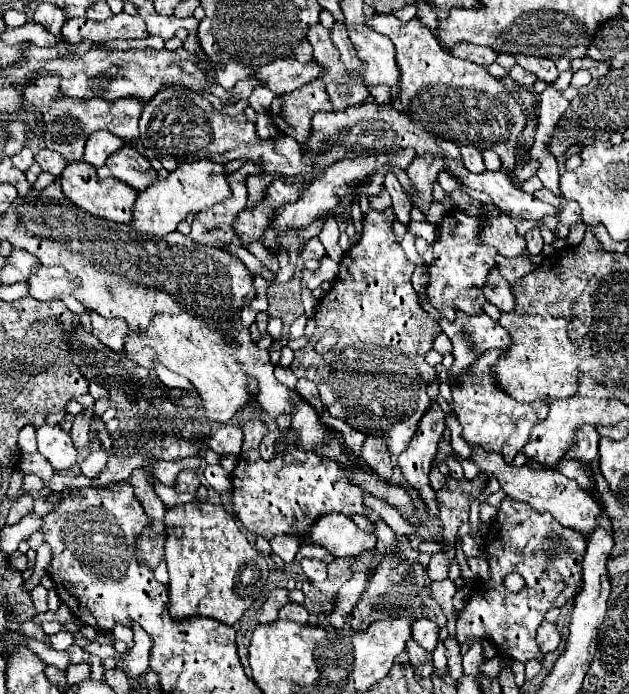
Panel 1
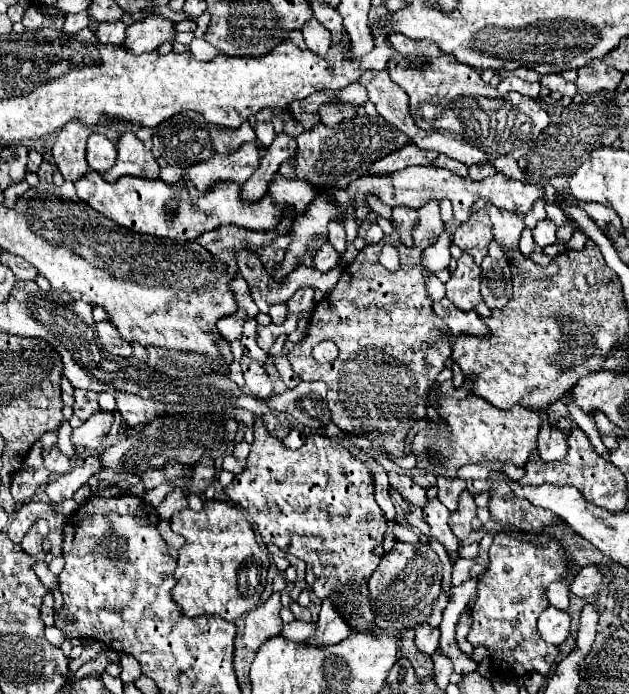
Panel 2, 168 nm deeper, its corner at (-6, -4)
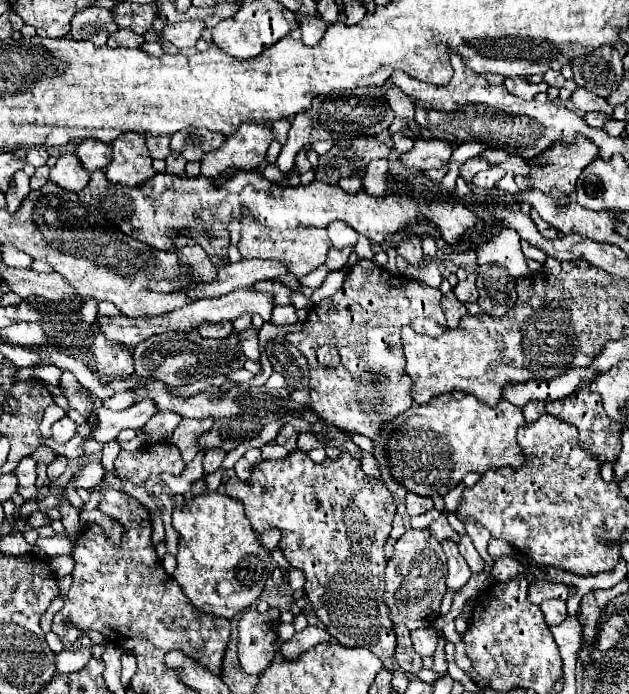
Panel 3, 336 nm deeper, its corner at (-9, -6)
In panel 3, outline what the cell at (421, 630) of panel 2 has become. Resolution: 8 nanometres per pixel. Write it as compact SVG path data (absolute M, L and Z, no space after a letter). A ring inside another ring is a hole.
M421 627L421 629L411 631L413 647L415 647L415 651L417 651L421 657L435 653L437 639L439 639L439 637L437 637L437 633L435 633L433 627Z

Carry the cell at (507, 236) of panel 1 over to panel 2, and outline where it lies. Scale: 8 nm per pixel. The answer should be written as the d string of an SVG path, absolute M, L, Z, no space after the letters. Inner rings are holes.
M482 211L476 213L476 215L472 215L472 217L470 217L466 223L462 223L462 225L456 229L456 233L454 233L454 243L456 243L460 249L468 251L478 265L482 263L482 257L486 255L488 245L490 245L492 239L494 239L494 235L492 235L492 225L490 225L490 221L486 219L486 215L482 215Z

